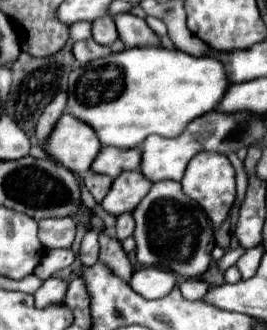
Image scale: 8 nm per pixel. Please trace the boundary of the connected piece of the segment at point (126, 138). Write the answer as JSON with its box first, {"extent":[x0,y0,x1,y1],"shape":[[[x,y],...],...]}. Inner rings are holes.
{"extent":[67,48,227,148],"shape":[[[129,48],[69,74],[67,112],[89,124],[103,146],[137,148],[151,134],[173,138],[183,132],[187,122],[219,104],[227,84],[221,62],[213,58],[195,58],[167,48]]]}

